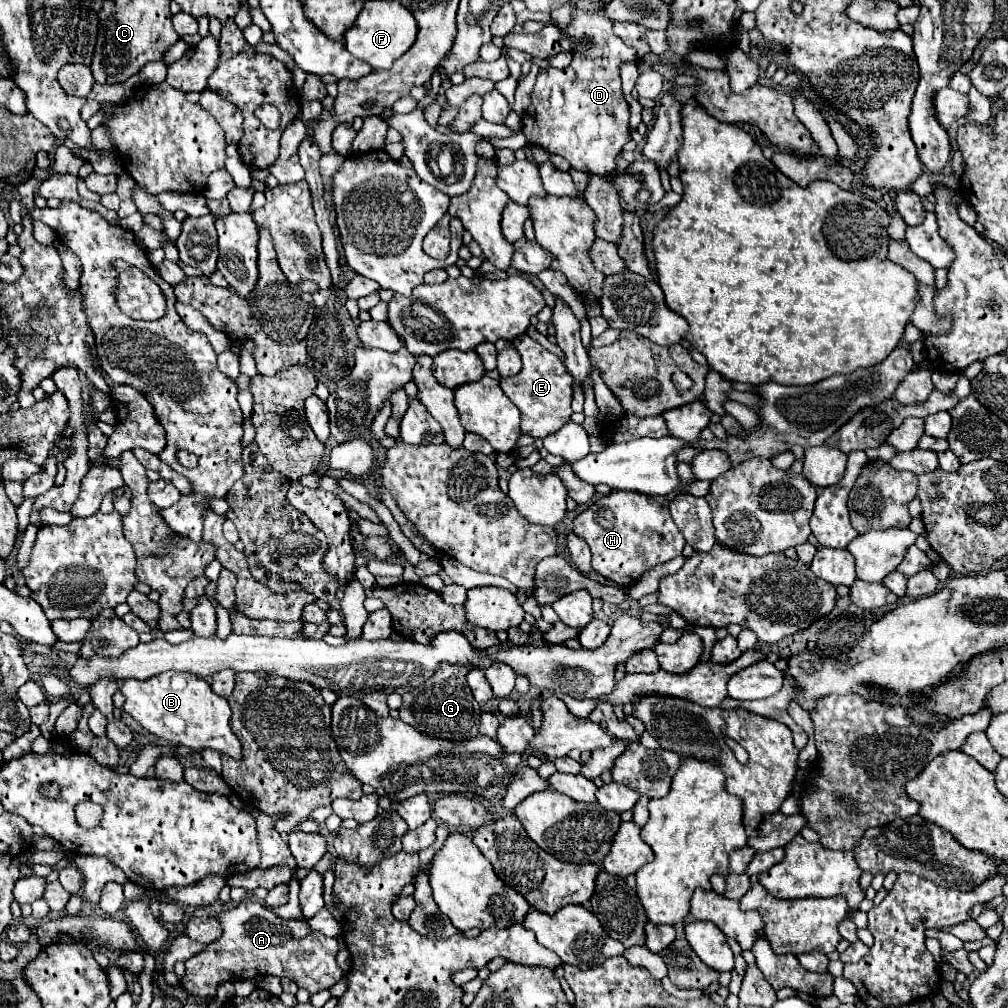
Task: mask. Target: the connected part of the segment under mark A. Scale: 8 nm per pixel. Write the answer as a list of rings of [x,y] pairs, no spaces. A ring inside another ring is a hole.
[[[243,900],[239,906],[217,914],[217,918],[221,926],[225,926],[219,942],[209,944],[207,950],[185,962],[185,976],[181,984],[195,996],[215,998],[217,988],[223,982],[259,978],[267,974],[289,978],[297,982],[299,988],[305,988],[311,994],[327,990],[343,978],[343,972],[335,962],[337,940],[309,928],[307,922],[285,920],[261,906],[257,900]]]

